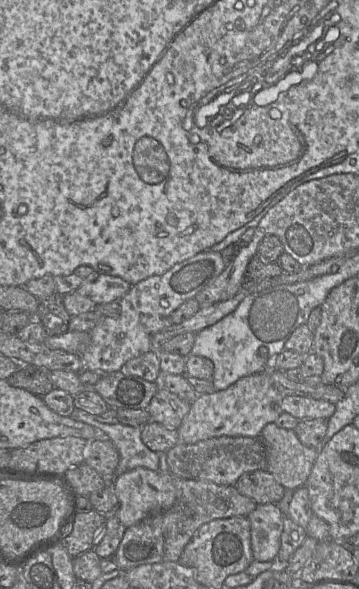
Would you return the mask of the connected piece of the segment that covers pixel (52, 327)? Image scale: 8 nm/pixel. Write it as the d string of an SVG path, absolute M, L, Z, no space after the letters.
M55 292L48 298L39 299L35 318L43 325L46 335L53 336L68 331L71 316L63 304L63 296Z

